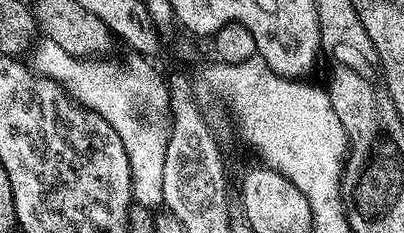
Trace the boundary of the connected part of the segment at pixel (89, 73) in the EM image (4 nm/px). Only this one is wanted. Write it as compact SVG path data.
M47 41L41 42L39 46L35 48L34 56L36 55L36 63L34 62L35 70L40 74L47 76L48 79L55 79L57 83L63 83L68 94L76 100L77 103L88 107L92 111L97 111L100 116L108 122L114 129L114 133L118 133L118 137L122 137L122 145L126 149L126 157L130 161L130 169L132 170L132 198L135 202L140 203L143 207L150 207L153 209L159 208L164 202L162 197L162 169L166 165L166 145L168 144L168 128L170 126L169 116L166 114L168 109L168 94L166 83L163 78L159 79L154 72L148 67L114 67L108 63L108 61L95 61L91 59L76 59L70 53L60 51L58 45L49 43Z

